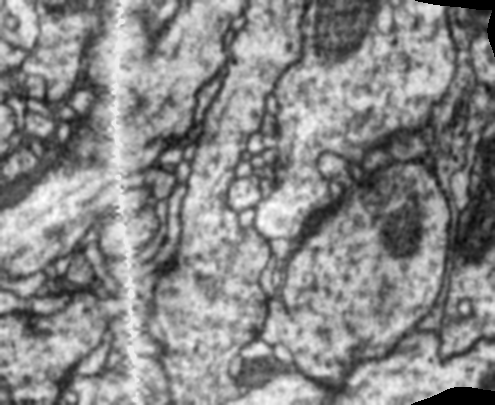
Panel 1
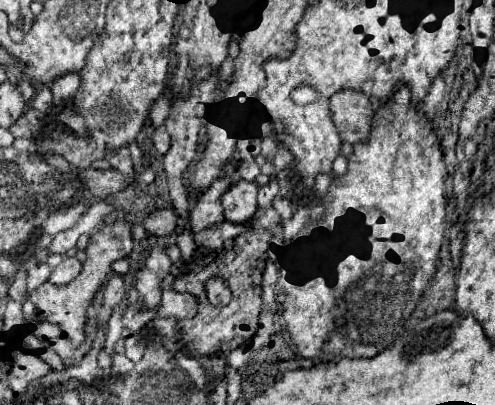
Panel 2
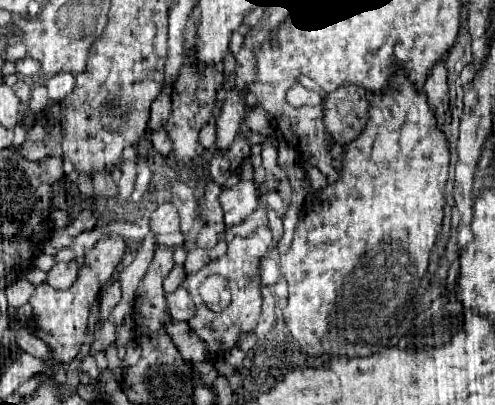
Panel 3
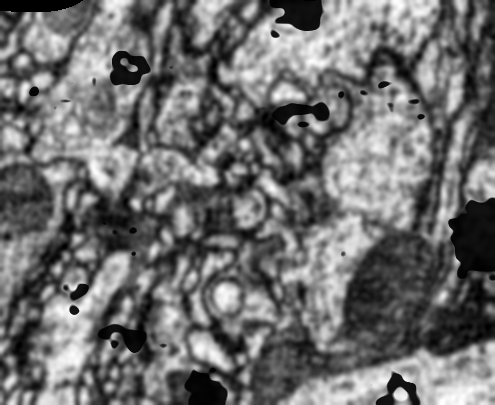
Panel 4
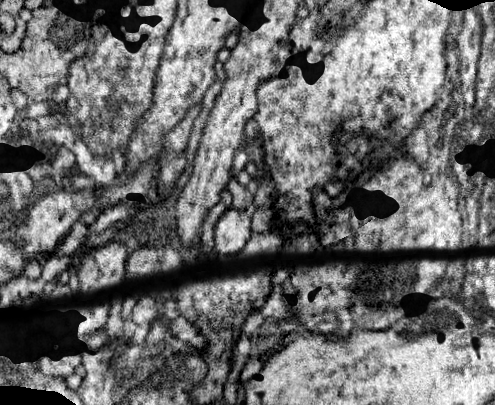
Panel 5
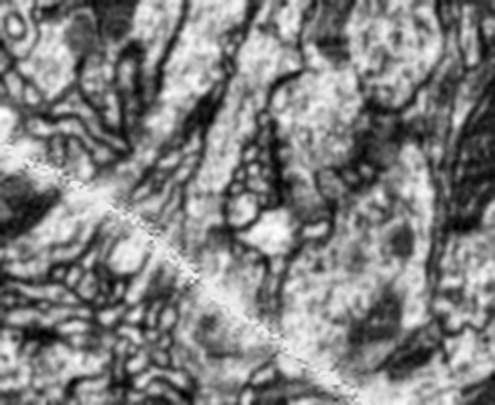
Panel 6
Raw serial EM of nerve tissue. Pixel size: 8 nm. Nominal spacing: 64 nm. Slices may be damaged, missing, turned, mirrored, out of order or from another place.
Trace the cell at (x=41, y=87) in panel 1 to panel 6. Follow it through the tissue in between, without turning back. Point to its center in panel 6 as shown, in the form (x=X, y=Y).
(x=32, y=97)

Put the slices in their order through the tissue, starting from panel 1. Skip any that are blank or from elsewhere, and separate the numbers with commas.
1, 6, 5, 2, 3, 4

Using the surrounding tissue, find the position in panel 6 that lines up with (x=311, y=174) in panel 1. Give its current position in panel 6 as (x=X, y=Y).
(x=310, y=191)

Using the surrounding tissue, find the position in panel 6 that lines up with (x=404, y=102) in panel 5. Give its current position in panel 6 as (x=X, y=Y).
(x=403, y=61)

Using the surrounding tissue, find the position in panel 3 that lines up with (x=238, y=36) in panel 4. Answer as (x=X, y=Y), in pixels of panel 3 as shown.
(x=252, y=41)

